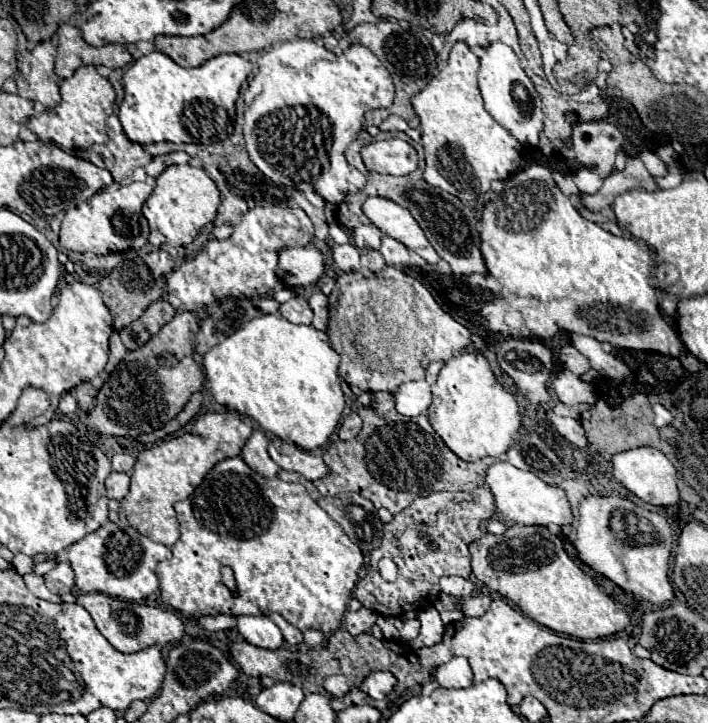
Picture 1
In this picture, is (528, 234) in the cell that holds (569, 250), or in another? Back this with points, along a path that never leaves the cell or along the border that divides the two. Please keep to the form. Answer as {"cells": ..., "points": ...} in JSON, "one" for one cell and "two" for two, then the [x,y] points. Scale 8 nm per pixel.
{"cells":"one","points":[[550,232]]}

